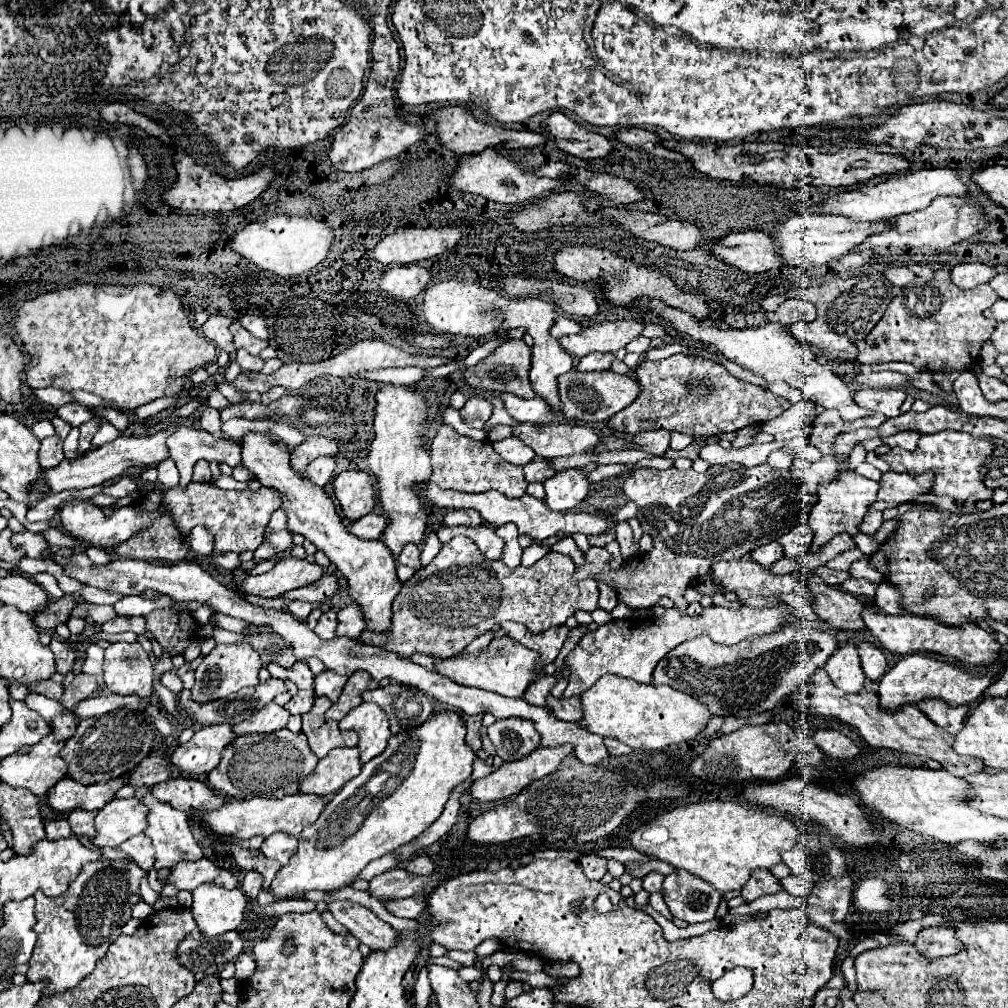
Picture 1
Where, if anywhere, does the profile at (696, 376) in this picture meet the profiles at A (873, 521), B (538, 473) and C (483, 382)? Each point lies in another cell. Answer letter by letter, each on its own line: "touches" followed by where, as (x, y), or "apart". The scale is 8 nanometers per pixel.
A: apart
B: apart
C: apart

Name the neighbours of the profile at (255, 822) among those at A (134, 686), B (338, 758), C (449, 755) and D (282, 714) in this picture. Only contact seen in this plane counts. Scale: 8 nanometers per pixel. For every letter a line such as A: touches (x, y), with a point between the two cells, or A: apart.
A: apart
B: touches (312, 794)
C: touches (313, 822)
D: apart

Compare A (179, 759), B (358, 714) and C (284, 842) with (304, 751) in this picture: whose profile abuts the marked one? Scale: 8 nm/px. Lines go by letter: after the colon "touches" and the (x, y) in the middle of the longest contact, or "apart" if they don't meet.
A: touches (221, 755)
B: apart
C: apart

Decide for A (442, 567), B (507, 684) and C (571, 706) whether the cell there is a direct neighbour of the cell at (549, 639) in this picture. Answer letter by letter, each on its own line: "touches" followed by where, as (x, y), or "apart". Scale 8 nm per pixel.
A: touches (527, 628)
B: touches (527, 647)
C: apart

